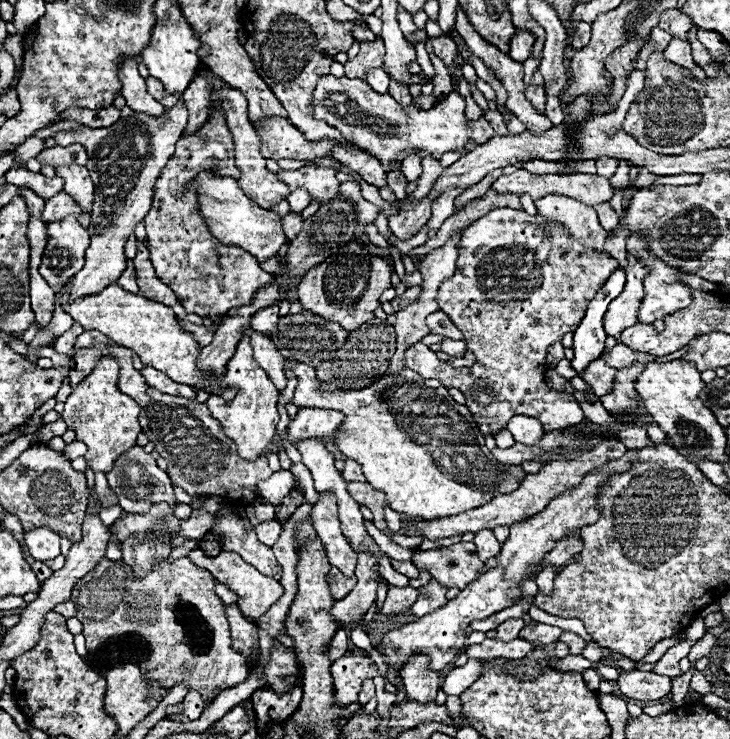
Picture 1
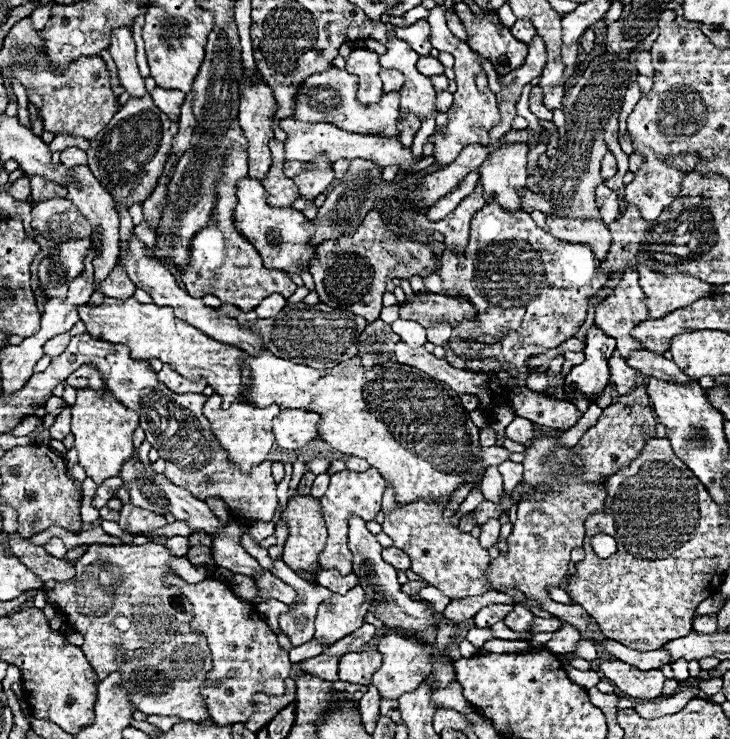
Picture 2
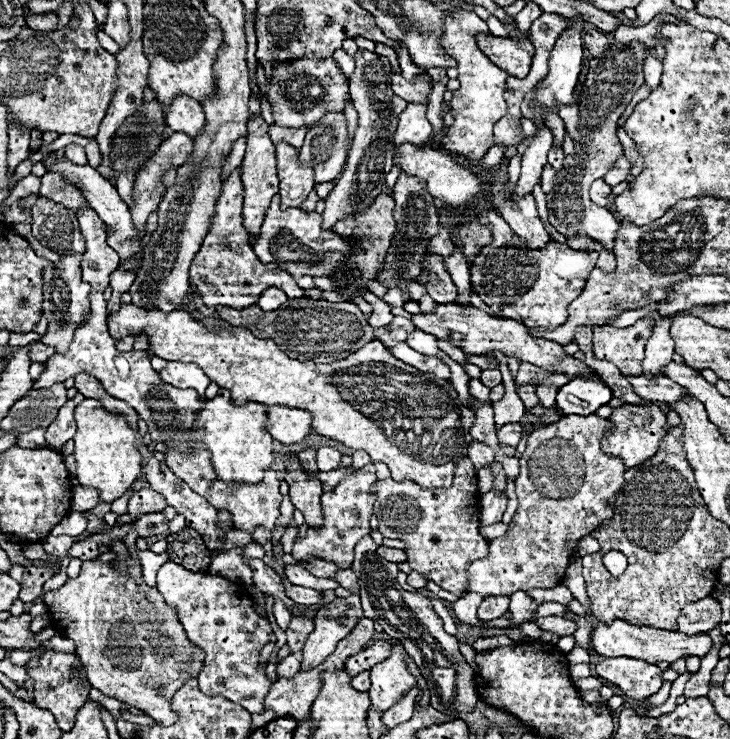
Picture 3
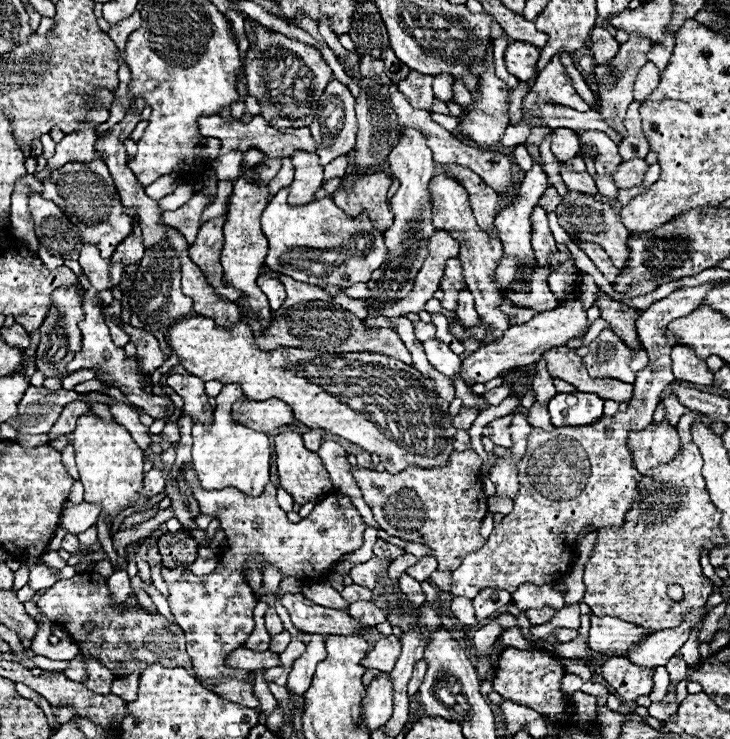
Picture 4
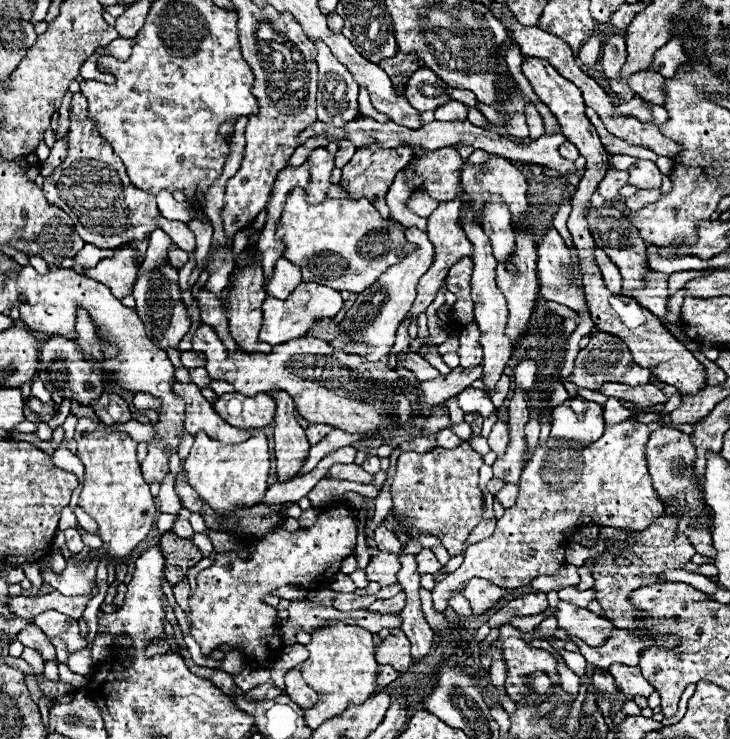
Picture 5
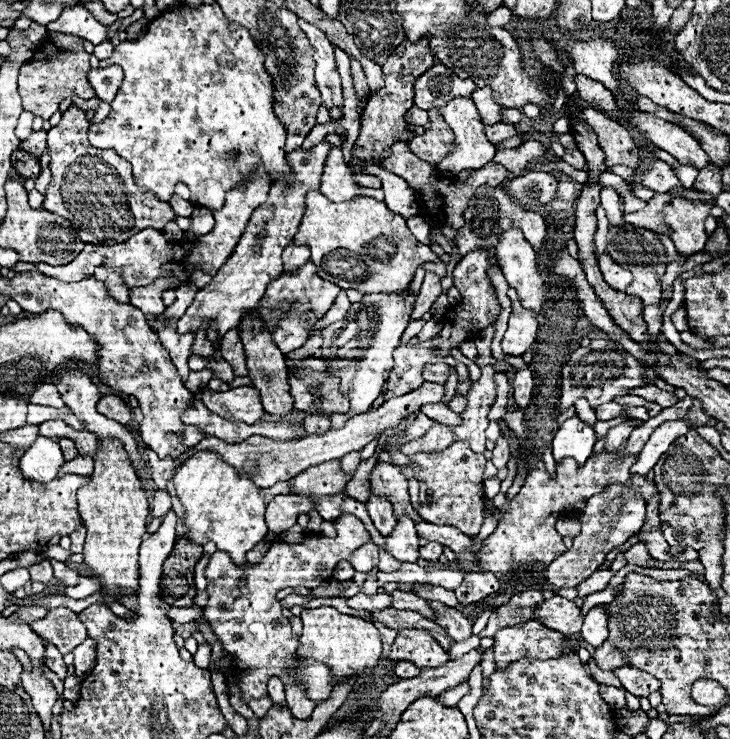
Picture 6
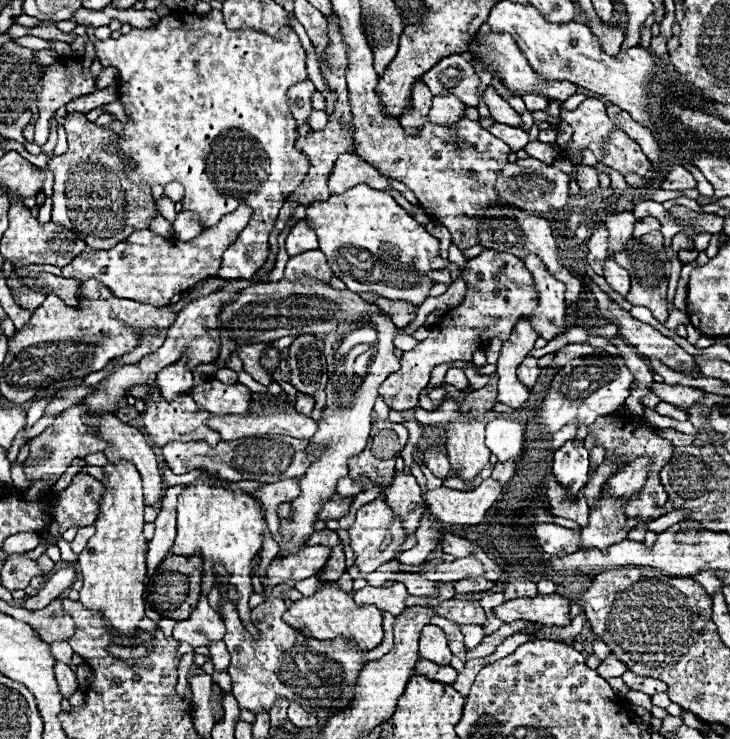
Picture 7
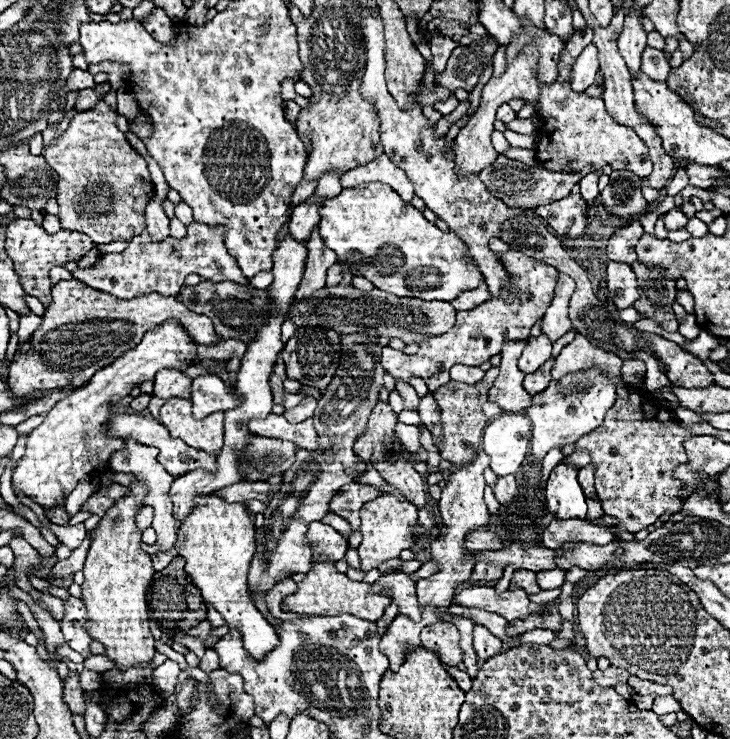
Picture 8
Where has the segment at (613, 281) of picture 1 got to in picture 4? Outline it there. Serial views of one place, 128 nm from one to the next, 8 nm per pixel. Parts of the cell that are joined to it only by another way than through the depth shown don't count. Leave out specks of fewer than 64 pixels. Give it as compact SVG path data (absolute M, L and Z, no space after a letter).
M558 392L548 402L548 410L550 410L554 426L584 426L584 424L596 422L602 416L604 400L598 394L574 392L574 396L578 398L576 406L566 404L564 392Z

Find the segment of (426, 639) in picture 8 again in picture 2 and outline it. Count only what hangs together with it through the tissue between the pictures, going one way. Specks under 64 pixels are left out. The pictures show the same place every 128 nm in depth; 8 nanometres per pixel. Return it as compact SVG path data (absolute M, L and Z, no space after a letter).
M376 650L346 654L338 664L338 676L342 682L368 686L372 682L374 672L380 668L380 664L382 664L382 656Z

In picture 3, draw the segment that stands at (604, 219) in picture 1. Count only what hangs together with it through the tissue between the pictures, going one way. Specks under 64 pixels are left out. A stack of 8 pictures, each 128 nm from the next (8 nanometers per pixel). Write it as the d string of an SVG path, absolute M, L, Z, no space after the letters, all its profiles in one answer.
M596 180L596 182L592 184L592 188L590 188L592 202L598 204L598 206L602 206L602 208L606 208L606 210L610 210L610 208L608 208L608 198L610 198L610 194L612 194L612 188L610 188L606 182L602 182L602 180Z

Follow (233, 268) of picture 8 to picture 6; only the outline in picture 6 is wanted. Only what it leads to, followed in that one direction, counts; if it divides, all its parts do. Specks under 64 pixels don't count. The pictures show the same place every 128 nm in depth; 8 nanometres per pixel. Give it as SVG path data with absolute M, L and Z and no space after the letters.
M260 166L256 168L248 182L238 186L238 188L232 188L226 192L226 200L224 200L224 206L222 210L214 212L214 220L216 220L216 226L212 232L208 232L206 236L198 236L194 242L186 242L182 246L176 246L174 250L168 250L168 244L162 236L162 232L154 230L154 228L146 228L138 234L134 234L132 238L128 238L126 242L122 244L114 244L114 246L94 246L94 244L86 244L86 248L66 266L48 266L44 262L38 262L36 268L38 272L46 274L46 276L54 276L54 278L62 278L64 282L78 282L82 278L88 278L92 276L94 268L96 266L110 266L110 268L120 268L122 270L122 278L126 282L126 286L132 290L132 288L142 288L142 286L148 286L152 284L158 276L162 274L172 274L178 284L184 284L190 274L192 274L192 264L200 262L202 264L202 270L210 276L216 276L218 270L226 264L226 260L230 258L230 254L234 252L236 244L240 242L246 226L248 226L248 220L252 216L252 212L262 206L266 202L266 196L268 196L268 190L270 190L270 178L266 174L266 170Z

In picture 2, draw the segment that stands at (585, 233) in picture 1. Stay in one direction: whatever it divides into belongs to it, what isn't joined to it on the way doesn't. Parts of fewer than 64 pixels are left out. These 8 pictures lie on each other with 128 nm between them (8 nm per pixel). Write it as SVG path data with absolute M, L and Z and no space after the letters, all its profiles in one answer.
M546 214L546 224L550 228L550 234L554 234L558 240L564 240L570 244L586 242L598 260L606 260L612 236L608 226L602 224L600 220Z

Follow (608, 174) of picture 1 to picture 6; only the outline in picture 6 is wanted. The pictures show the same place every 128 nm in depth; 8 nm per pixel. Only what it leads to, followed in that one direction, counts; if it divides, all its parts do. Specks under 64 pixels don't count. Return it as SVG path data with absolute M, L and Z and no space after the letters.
M652 160L652 168L642 172L642 186L654 190L654 192L668 192L674 186L680 186L680 180L674 176L672 168L662 160Z

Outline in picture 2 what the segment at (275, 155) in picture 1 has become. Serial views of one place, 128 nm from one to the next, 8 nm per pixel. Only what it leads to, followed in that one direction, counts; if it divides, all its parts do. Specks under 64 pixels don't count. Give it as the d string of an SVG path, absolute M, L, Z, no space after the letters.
M286 118L286 120L278 120L278 128L288 134L286 140L284 140L284 158L286 158L286 162L292 162L292 160L306 162L306 160L314 160L320 154L326 154L330 162L336 162L340 158L346 158L346 160L362 158L362 160L378 162L382 168L390 166L390 164L398 164L400 168L412 168L418 162L418 160L412 158L410 150L402 148L402 144L398 140L382 140L378 136L350 134L350 132L338 130L336 126L330 126L330 124L324 124L324 122L312 124L312 122L298 122L298 120Z

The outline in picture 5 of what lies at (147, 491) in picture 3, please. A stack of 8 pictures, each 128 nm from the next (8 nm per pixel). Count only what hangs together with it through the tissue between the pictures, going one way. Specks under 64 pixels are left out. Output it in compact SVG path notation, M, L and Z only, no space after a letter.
M156 444L148 446L148 456L142 462L142 474L148 484L150 482L162 484L164 476L168 474L168 456L162 452L160 446L156 446Z

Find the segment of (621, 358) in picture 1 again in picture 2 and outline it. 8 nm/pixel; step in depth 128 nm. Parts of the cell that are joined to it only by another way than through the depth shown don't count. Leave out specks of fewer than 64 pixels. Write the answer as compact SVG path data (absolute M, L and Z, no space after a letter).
M648 350L630 352L624 360L630 368L646 376L654 376L660 380L674 380L680 384L686 384L690 380L682 370L678 370L678 366L674 366L674 362L666 360L662 354L656 354L656 352L648 352Z

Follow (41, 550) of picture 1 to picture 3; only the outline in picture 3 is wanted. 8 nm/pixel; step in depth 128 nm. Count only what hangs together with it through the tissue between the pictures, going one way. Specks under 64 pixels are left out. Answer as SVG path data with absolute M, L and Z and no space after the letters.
M50 534L42 540L42 546L48 554L54 554L56 558L64 558L74 542L76 542L76 538L72 538L72 536L52 536Z

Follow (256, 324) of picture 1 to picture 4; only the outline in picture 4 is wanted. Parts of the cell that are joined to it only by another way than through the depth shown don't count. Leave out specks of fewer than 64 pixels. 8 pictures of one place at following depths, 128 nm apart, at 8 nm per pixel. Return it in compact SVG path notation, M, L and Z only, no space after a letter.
M260 276L258 278L258 286L266 294L268 304L270 304L270 310L276 312L284 304L284 300L286 300L286 292L284 292L282 282L276 280L276 278L264 278L264 276Z

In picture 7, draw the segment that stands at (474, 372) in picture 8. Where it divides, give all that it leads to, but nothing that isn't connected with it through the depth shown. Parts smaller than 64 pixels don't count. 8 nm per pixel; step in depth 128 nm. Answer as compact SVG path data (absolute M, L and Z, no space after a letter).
M448 368L446 376L444 376L444 382L450 384L450 386L456 386L458 390L464 390L468 386L468 380L466 380L466 376L460 368Z

